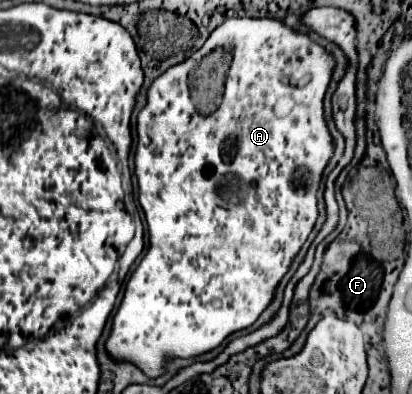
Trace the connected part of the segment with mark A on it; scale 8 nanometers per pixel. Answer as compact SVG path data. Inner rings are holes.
M228 18L224 24L220 24L218 28L214 28L214 30L210 32L210 36L208 36L208 40L204 42L202 48L198 48L198 50L196 50L190 58L186 58L184 62L180 62L180 64L168 68L166 72L162 72L162 74L150 84L150 88L148 88L148 92L146 92L146 106L138 112L138 118L136 118L138 144L136 144L136 154L134 154L134 166L136 166L134 172L136 172L136 178L138 178L138 202L140 202L140 206L142 206L142 210L144 210L144 216L146 216L146 222L148 222L150 248L148 248L146 256L142 258L142 262L138 264L138 268L136 268L136 270L132 272L132 276L128 278L126 290L124 290L124 298L122 298L122 304L120 304L120 308L116 310L114 318L112 318L112 330L110 330L110 336L108 336L108 340L106 340L106 352L108 352L108 356L110 356L112 360L116 360L116 362L130 362L130 364L134 364L136 368L140 368L148 378L158 378L158 376L162 376L162 374L166 372L166 366L168 366L170 360L174 360L174 358L196 358L196 356L200 356L200 354L206 354L206 352L218 348L230 334L250 328L250 326L258 320L258 316L268 308L268 304L274 300L274 290L276 290L276 286L280 284L280 280L284 278L284 274L290 270L292 260L296 258L296 254L300 252L300 248L304 246L304 242L308 240L308 236L310 236L310 232L312 232L312 228L314 228L314 224L316 224L316 218L318 218L318 190L320 190L320 178L322 178L322 172L324 172L324 168L328 166L330 158L334 156L334 138L332 138L332 134L330 134L330 130L328 130L328 124L326 124L326 120L324 120L324 94L326 94L326 90L328 90L330 76L332 76L334 68L336 68L336 58L332 56L332 52L328 52L328 50L326 50L324 46L320 46L318 42L310 40L308 34L292 30L292 28L286 26L282 20L274 20L274 18ZM224 40L234 40L232 64L230 64L232 48L230 48L228 44L222 46ZM190 96L192 96L192 100L196 102L196 106L198 106L198 110L200 110L202 114L214 112L218 106L220 106L220 108L218 108L214 114L210 114L210 116L202 116L202 114L194 108Z

